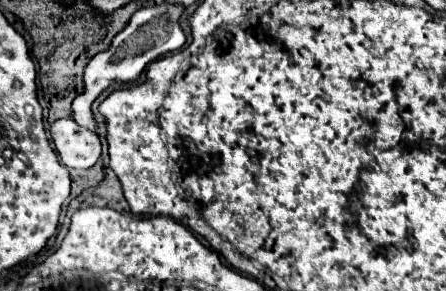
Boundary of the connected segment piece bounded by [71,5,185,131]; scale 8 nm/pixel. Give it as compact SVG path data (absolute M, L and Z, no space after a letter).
M155 5L155 7L147 7L147 9L139 9L131 21L127 23L127 27L117 33L111 41L111 45L107 47L107 51L97 53L95 57L91 57L91 61L87 63L87 69L83 73L83 93L79 93L75 97L75 101L71 103L71 111L73 117L79 125L83 125L85 129L97 131L97 121L93 117L93 101L111 85L127 85L127 83L135 83L141 73L145 71L145 67L149 63L153 63L155 59L179 51L185 43L185 33L179 27L179 17L183 13L181 5Z

